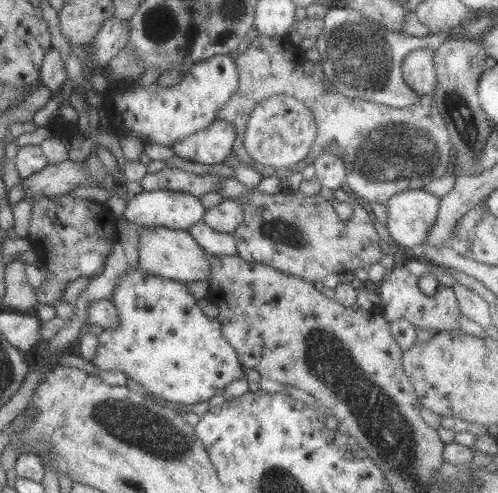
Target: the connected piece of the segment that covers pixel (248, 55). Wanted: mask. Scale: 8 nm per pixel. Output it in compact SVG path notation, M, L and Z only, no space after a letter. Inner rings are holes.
M257 34L255 38L249 42L246 50L237 55L234 59L236 70L238 73L238 86L231 94L227 103L217 111L216 120L228 121L235 126L236 136L234 145L232 145L232 153L237 159L255 167L255 160L245 151L243 147L244 133L249 120L249 114L255 104L269 99L274 95L290 95L300 101L309 109L313 115L316 127L316 136L311 144L307 155L292 166L285 166L276 170L276 175L289 176L295 172L300 172L306 165L312 161L321 152L331 152L333 155L343 160L346 176L344 182L349 187L349 193L366 203L385 204L387 200L396 193L403 190L412 190L422 188L429 181L443 177L450 172L450 166L453 160L453 149L448 136L448 131L439 115L436 103L432 100L432 96L420 96L420 100L415 106L405 108L391 108L372 102L371 100L358 100L357 98L345 97L339 91L335 91L336 87L325 77L323 65L321 62L315 64L310 60L307 61L301 53L301 59L297 57L297 47L293 45L288 34L281 36L266 36ZM329 129L337 129L340 136L327 137L325 141L321 141L321 131L329 131Z

